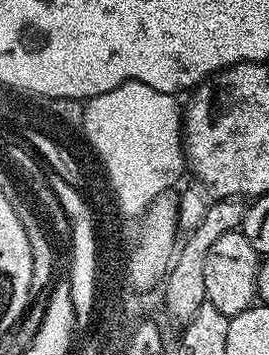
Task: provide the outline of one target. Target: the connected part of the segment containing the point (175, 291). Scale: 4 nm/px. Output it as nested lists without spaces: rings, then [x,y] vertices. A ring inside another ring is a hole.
[[[225,196],[208,203],[205,218],[186,235],[187,241],[184,244],[182,241],[165,276],[167,312],[173,319],[179,320],[178,322],[191,320],[193,314],[197,314],[199,307],[205,303],[205,258],[209,258],[209,249],[212,248],[213,242],[217,242],[217,238],[221,238],[221,234],[242,229],[246,213],[247,204],[237,196]]]

